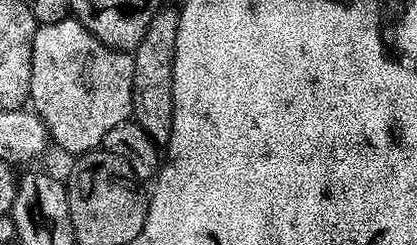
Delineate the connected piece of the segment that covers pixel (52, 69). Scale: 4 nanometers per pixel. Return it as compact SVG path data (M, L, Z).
M66 18L42 24L35 34L31 54L32 111L41 117L54 145L72 154L92 152L104 145L107 130L132 117L134 73L130 53L99 42L80 20Z

